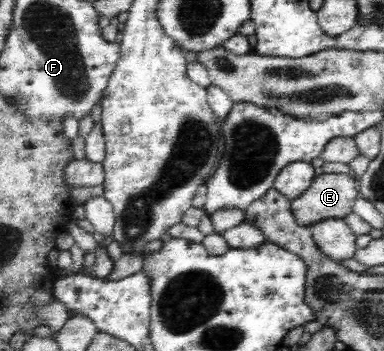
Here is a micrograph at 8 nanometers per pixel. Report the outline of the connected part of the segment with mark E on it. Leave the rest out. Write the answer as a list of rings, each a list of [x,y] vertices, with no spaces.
[[[354,174],[316,175],[306,192],[291,201],[291,209],[300,226],[311,226],[328,218],[344,218],[353,212],[359,194]]]

